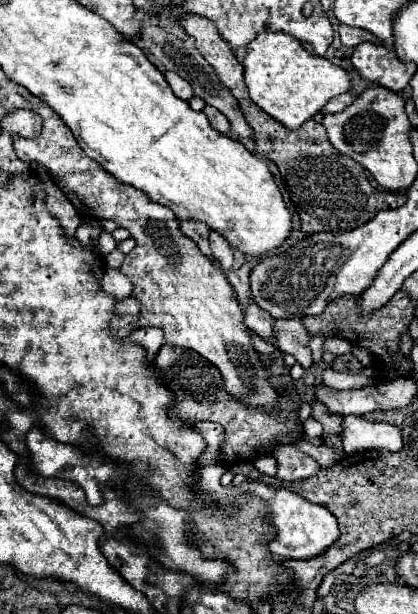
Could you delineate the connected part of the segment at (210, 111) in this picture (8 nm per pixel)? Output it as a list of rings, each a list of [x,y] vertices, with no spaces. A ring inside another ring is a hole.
[[[206,105],[202,111],[204,111],[204,115],[206,115],[208,121],[210,121],[210,125],[212,125],[216,131],[220,131],[220,133],[228,133],[228,131],[230,131],[228,119],[226,119],[218,109],[214,109],[212,105]]]

